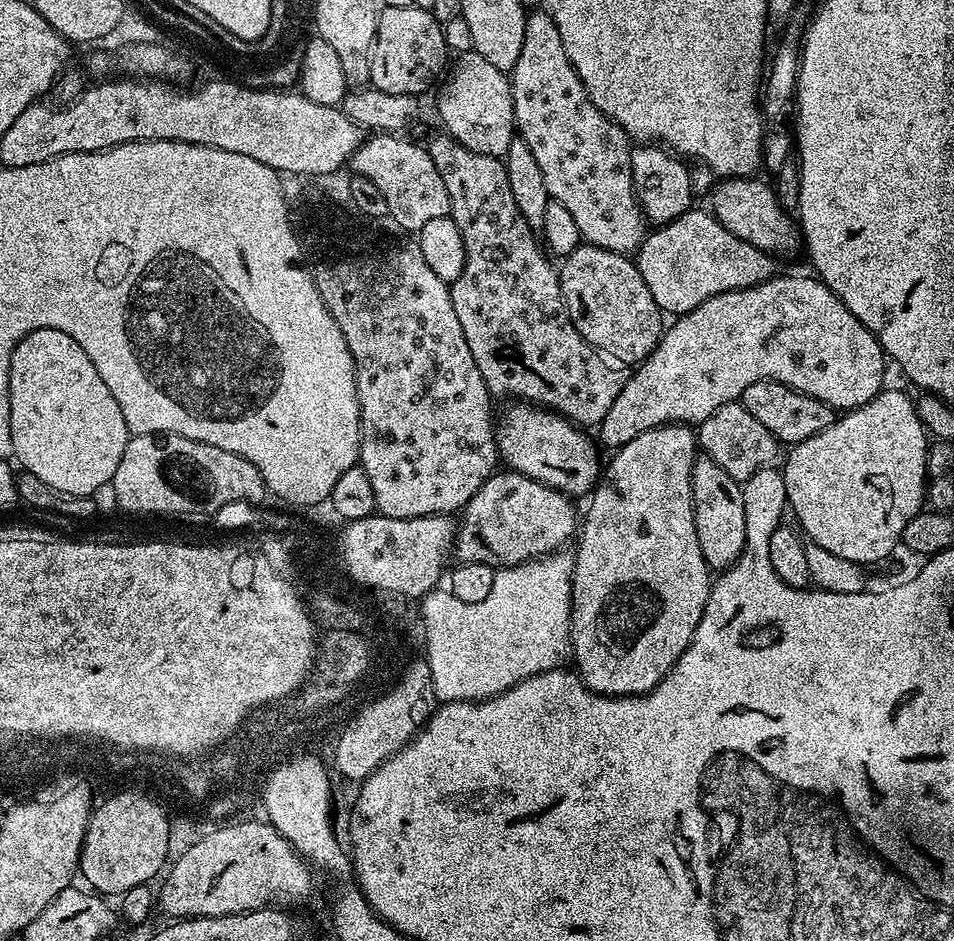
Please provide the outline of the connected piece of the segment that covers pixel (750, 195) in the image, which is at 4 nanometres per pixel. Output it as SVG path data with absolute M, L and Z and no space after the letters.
M747 176L721 179L710 192L712 215L735 237L760 251L769 254L801 251L802 233L793 213L781 203L771 183L763 184L756 179Z

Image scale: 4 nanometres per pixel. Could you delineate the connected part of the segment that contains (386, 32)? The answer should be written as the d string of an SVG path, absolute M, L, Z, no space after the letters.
M415 6L406 10L379 9L376 37L368 57L371 87L386 90L386 94L419 97L420 92L426 91L433 83L432 88L441 79L449 60L444 29L429 9Z

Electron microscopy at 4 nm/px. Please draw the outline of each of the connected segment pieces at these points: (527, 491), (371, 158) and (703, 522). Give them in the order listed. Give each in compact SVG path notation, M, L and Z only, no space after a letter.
M497 470L492 477L470 498L470 502L459 513L454 556L461 564L466 562L482 562L497 570L511 568L513 564L525 564L527 560L538 560L561 551L568 539L578 532L578 512L571 499L564 493L538 482L534 478L526 478L521 472Z
M372 134L363 140L353 154L350 168L362 178L368 178L378 186L379 192L386 198L389 207L388 216L404 232L419 234L422 226L433 218L442 218L450 213L450 194L446 194L446 185L442 182L442 174L438 174L438 166L434 166L434 158L430 158L427 147L423 143L415 144L407 140L404 134Z
M703 454L697 455L690 478L694 502L694 530L698 534L698 546L709 569L729 568L742 554L746 542L746 506L742 502L741 481L730 478L718 462Z

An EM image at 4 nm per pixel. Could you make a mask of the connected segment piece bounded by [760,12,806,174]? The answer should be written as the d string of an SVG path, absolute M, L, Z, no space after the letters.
M802 13L793 16L783 27L782 38L769 59L768 71L764 78L764 85L760 95L761 115L764 118L763 150L761 161L763 167L774 174L789 160L794 150L794 130L791 122L795 119L797 74L800 72L800 49L803 34L806 30L806 18Z

